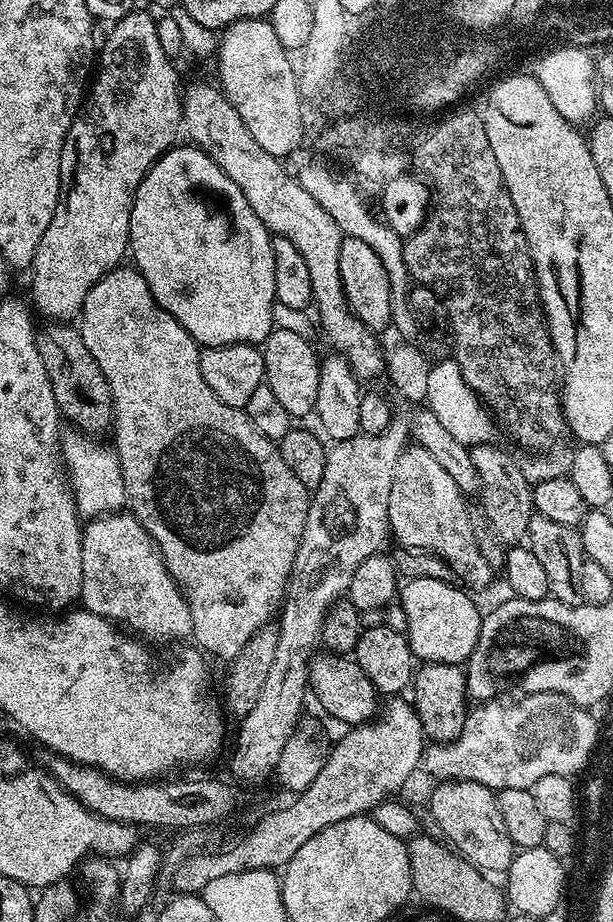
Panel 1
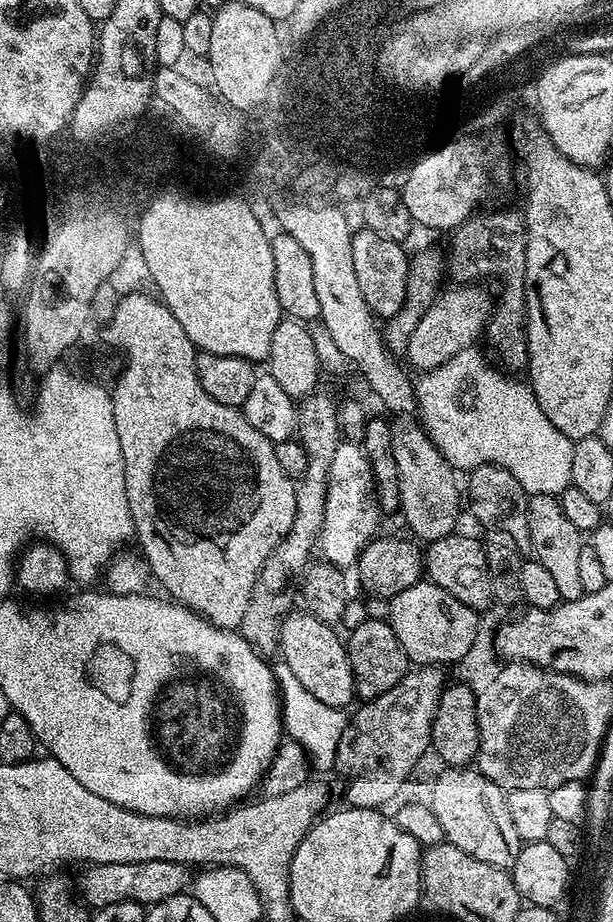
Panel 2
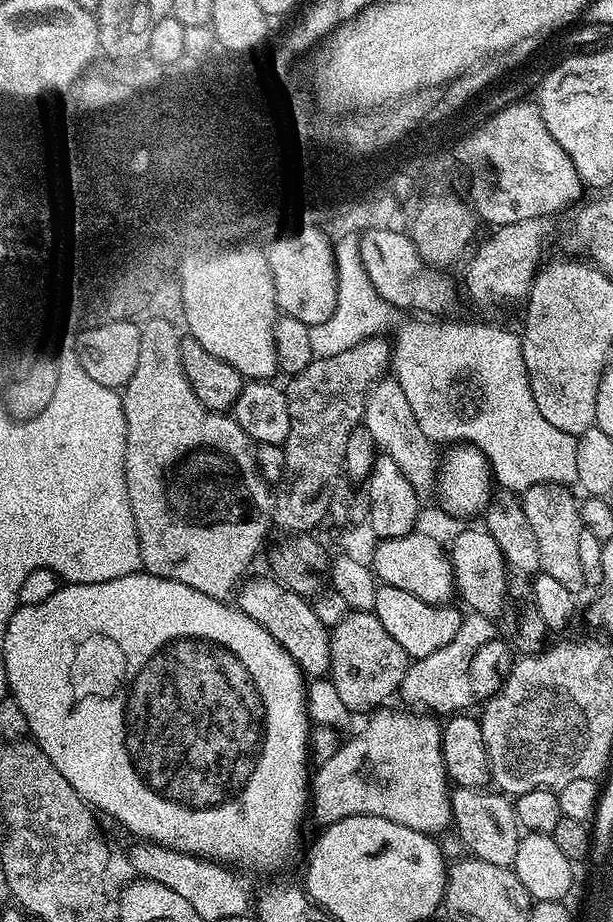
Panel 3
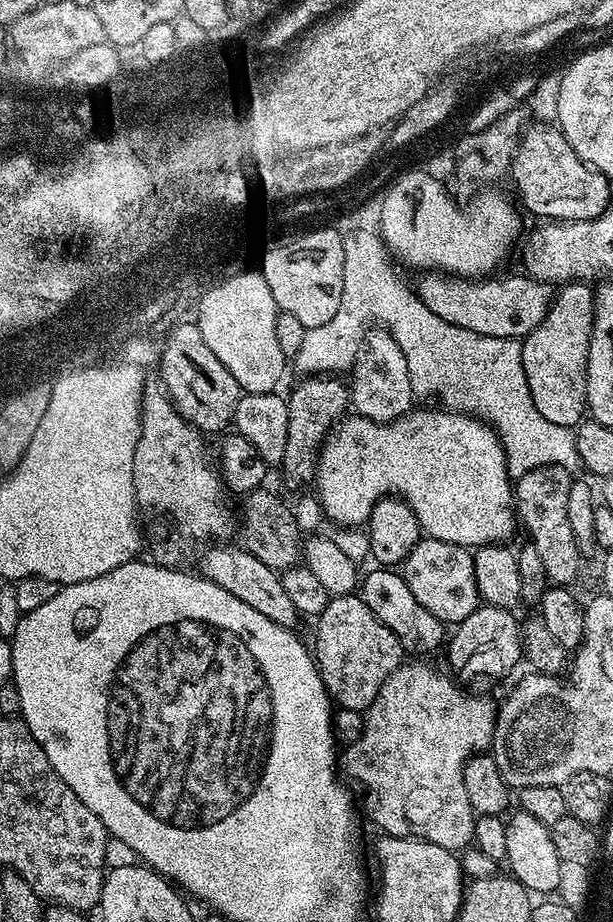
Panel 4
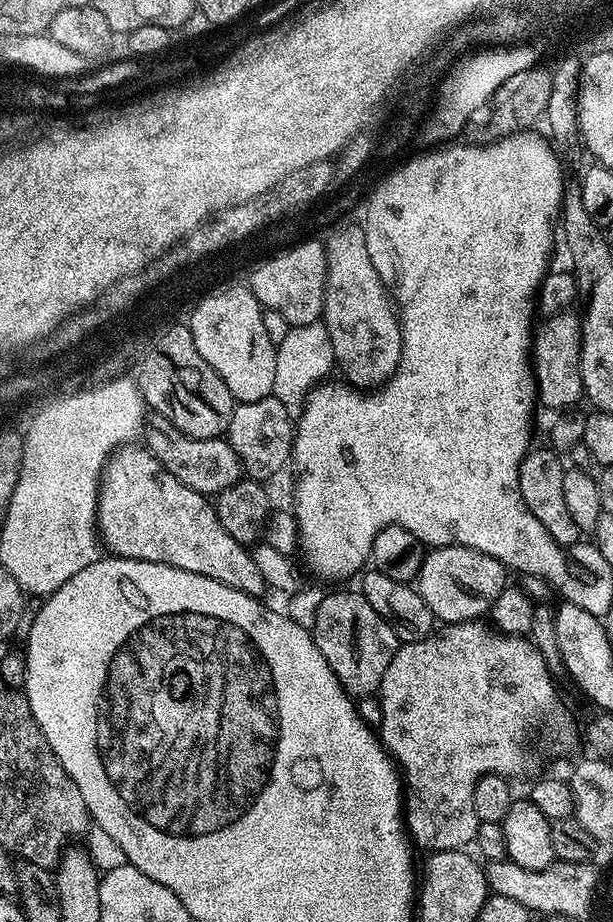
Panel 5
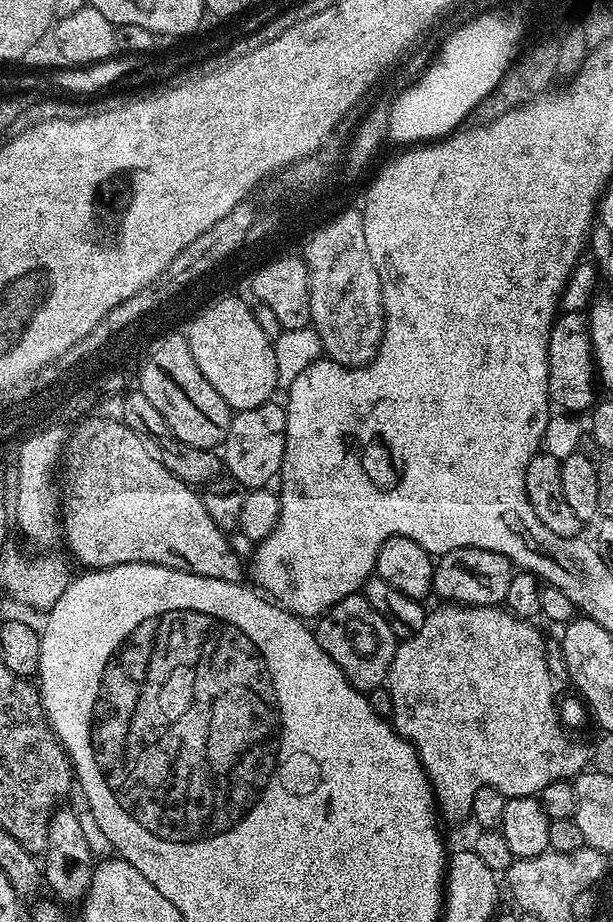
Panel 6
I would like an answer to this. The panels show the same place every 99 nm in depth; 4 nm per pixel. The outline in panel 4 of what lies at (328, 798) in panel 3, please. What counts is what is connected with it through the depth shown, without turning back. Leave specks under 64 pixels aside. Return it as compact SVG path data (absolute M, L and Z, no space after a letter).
M424 658L413 660L416 660L413 664L401 662L394 674L382 682L378 698L374 698L372 705L363 713L364 729L360 732L360 741L350 745L345 756L343 753L342 772L349 781L360 783L364 791L363 815L365 812L372 816L373 822L384 828L380 830L387 835L411 836L442 846L442 850L459 853L473 843L478 819L470 806L470 798L466 798L462 770L470 757L489 751L496 712L482 697L472 692L464 693L459 688L461 685L447 671L439 672Z

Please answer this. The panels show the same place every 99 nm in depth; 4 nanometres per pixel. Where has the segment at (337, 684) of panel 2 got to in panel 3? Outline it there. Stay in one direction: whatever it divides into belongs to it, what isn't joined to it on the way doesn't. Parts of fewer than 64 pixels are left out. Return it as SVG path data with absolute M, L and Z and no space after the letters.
M265 576L245 579L235 593L235 603L241 612L254 618L258 626L265 628L279 642L282 650L286 650L286 654L294 658L305 677L327 677L330 666L330 630L322 622L322 618L318 618L315 607L305 597L285 588L279 580Z

